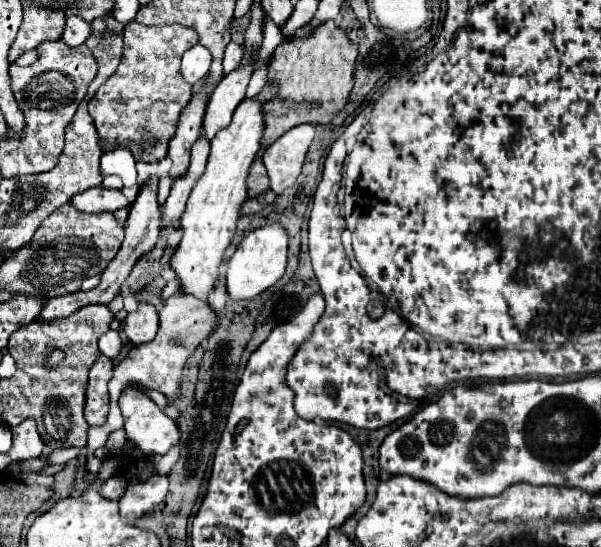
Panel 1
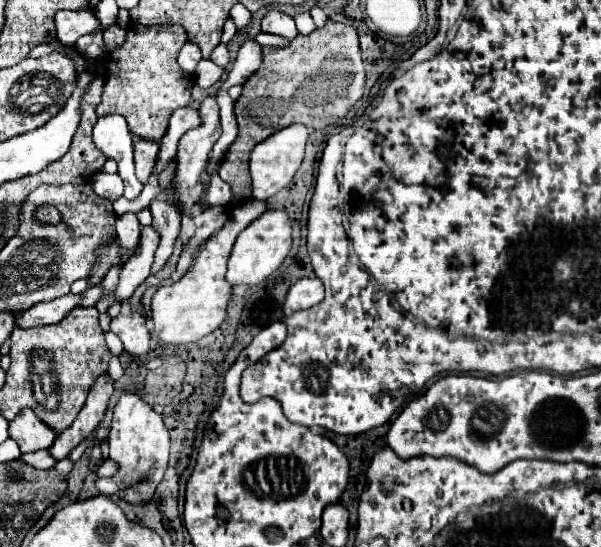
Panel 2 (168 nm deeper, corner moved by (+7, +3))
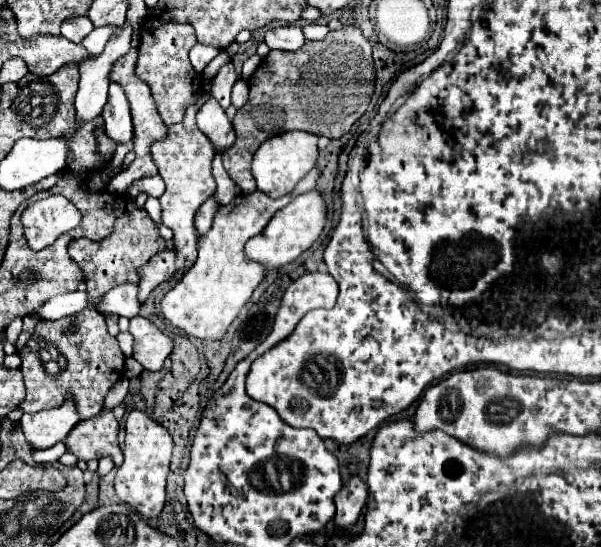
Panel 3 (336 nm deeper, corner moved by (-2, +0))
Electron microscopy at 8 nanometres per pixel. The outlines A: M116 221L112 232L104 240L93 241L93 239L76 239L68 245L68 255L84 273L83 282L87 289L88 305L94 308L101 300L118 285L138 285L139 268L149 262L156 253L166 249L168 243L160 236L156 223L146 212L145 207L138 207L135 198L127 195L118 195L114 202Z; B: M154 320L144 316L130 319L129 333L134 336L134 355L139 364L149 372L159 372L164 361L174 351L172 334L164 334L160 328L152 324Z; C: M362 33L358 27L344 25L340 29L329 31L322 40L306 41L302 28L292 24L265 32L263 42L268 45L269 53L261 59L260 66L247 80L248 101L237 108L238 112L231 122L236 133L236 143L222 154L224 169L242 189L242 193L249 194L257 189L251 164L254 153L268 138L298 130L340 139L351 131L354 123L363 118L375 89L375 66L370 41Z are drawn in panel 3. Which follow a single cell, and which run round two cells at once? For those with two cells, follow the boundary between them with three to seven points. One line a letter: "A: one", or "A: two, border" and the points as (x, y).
A: one
B: one
C: two, border (307, 41), (294, 51), (276, 49), (269, 51)

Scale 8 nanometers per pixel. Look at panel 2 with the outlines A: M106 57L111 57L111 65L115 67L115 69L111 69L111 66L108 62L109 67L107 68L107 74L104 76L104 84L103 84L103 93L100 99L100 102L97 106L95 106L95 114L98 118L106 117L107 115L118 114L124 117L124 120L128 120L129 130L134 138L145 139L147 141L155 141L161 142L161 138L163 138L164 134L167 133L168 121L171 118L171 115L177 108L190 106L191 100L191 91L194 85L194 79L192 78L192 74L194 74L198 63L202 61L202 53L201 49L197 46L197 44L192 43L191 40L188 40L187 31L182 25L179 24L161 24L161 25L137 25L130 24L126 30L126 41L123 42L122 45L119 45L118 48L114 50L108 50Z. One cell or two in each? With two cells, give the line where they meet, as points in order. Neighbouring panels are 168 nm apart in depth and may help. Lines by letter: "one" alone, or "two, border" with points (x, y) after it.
A: two, border (188, 40), (178, 50), (176, 60), (177, 64), (190, 75)

